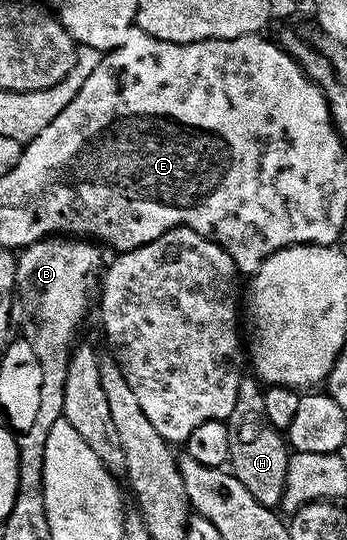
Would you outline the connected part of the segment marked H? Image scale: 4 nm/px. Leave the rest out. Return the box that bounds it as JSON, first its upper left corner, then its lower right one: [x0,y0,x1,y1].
[227,376,290,511]

